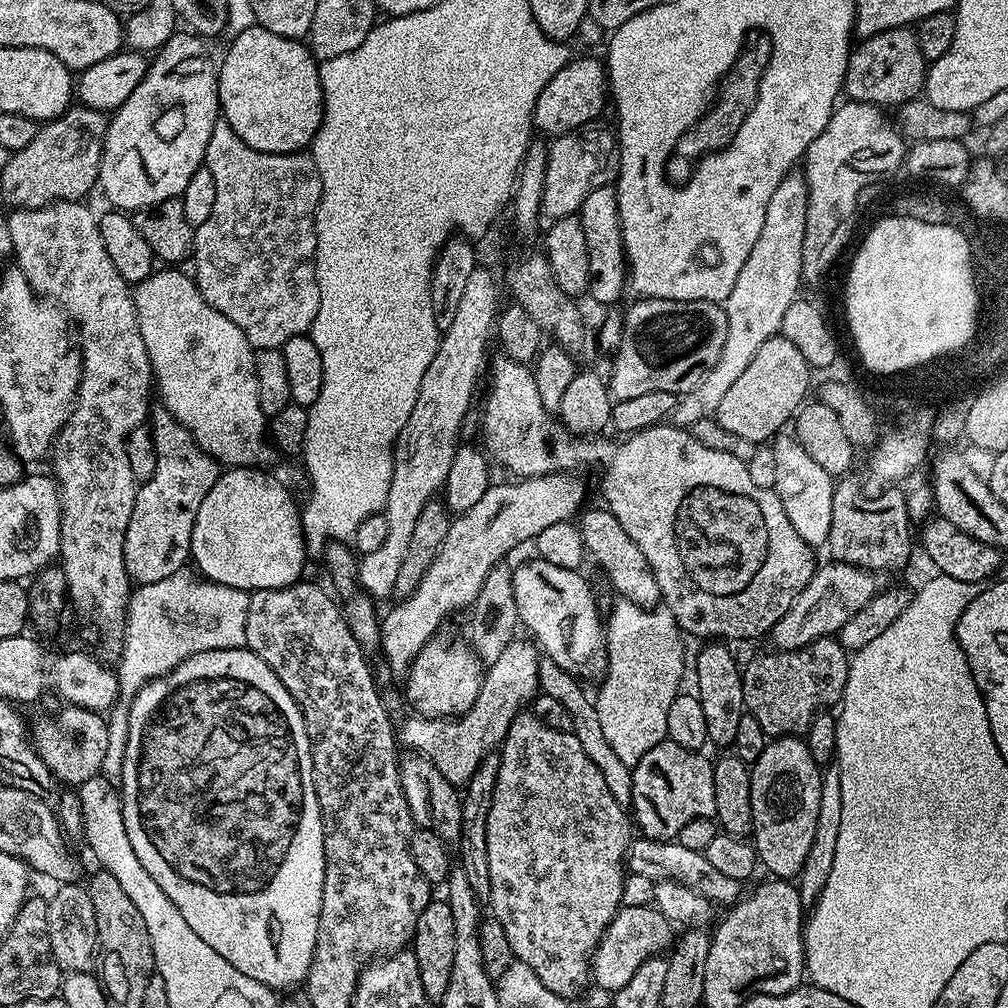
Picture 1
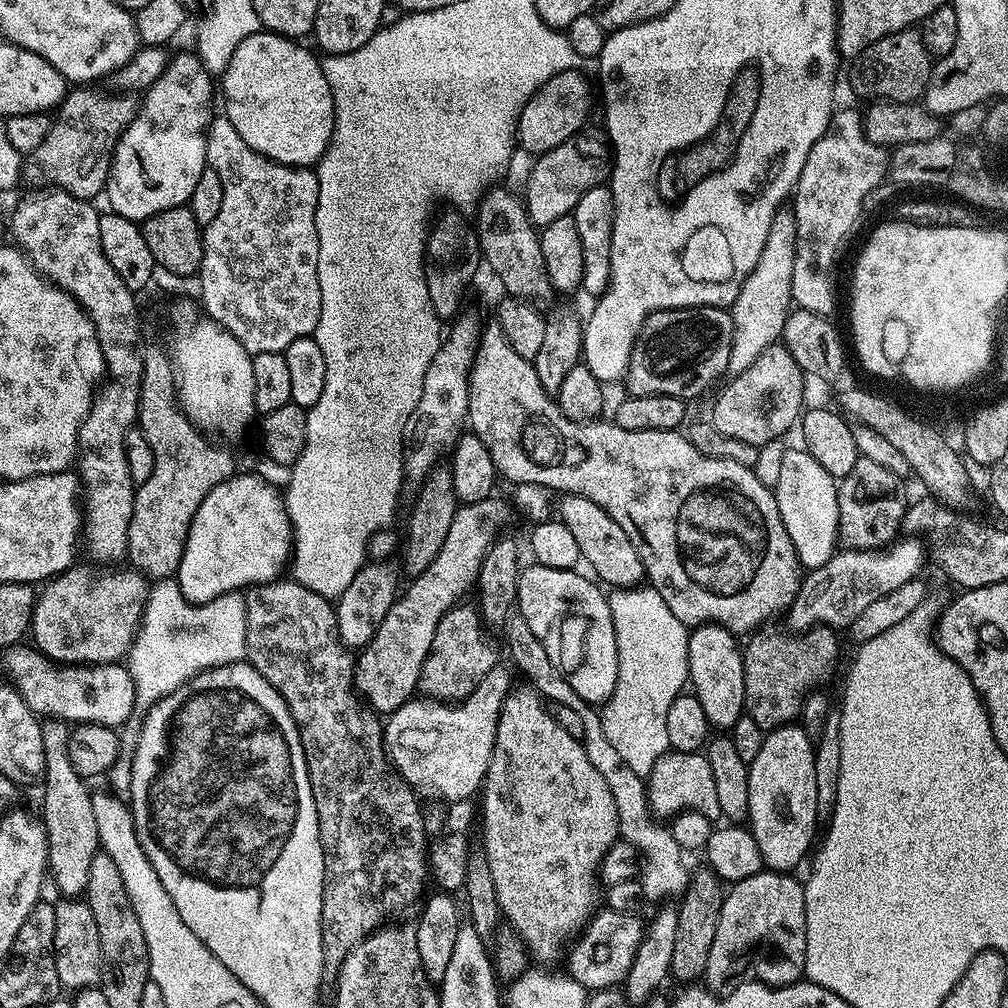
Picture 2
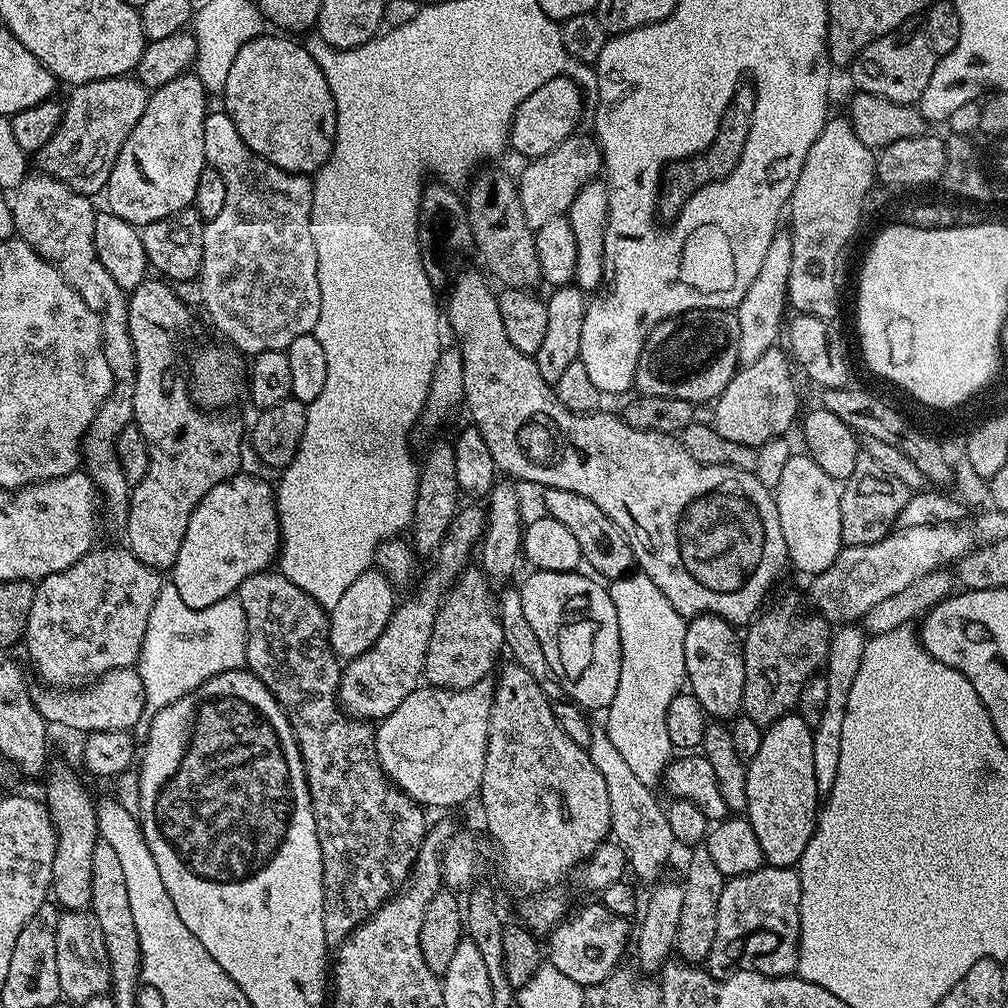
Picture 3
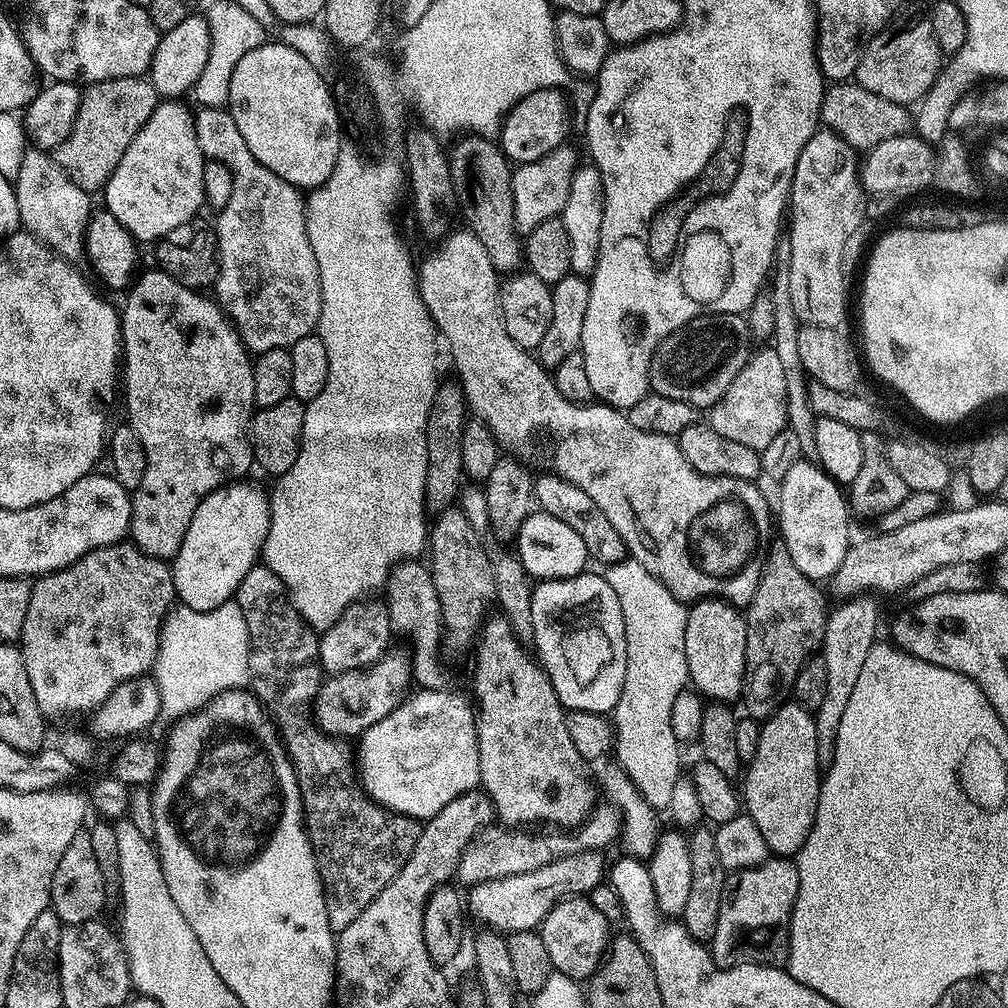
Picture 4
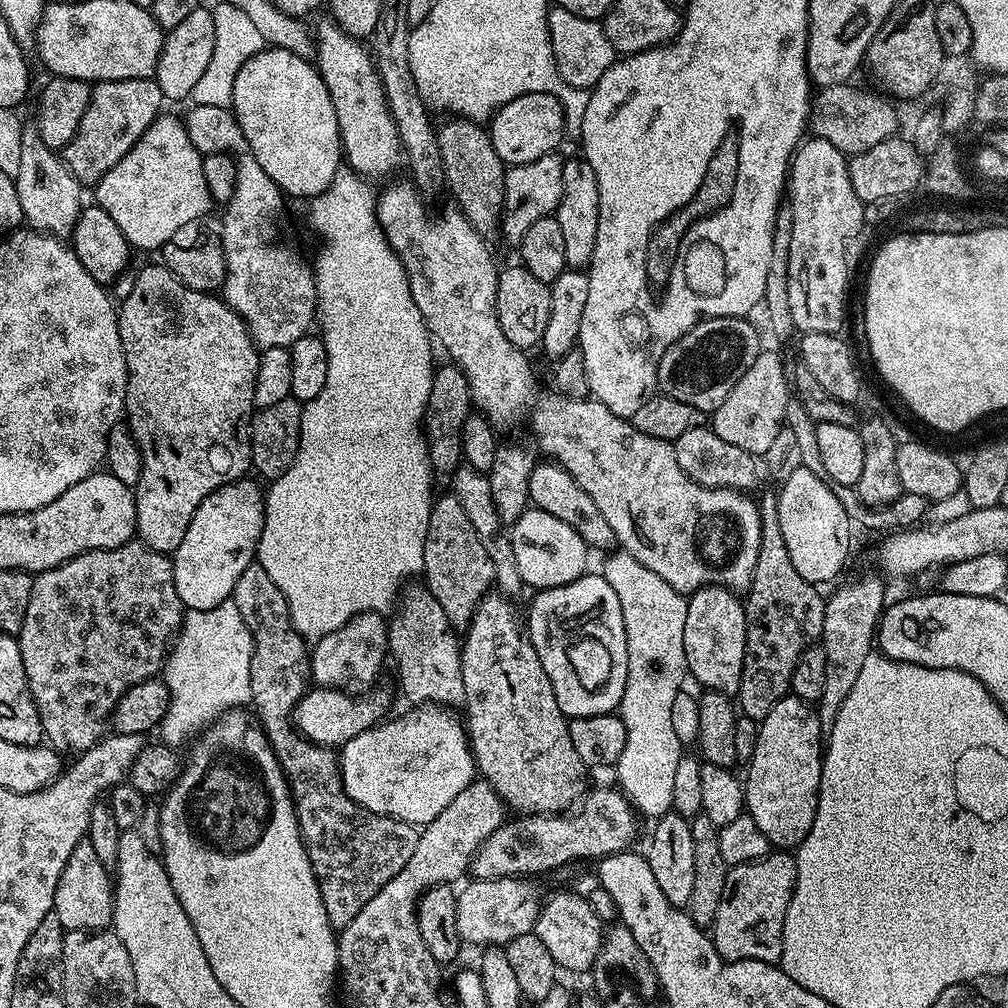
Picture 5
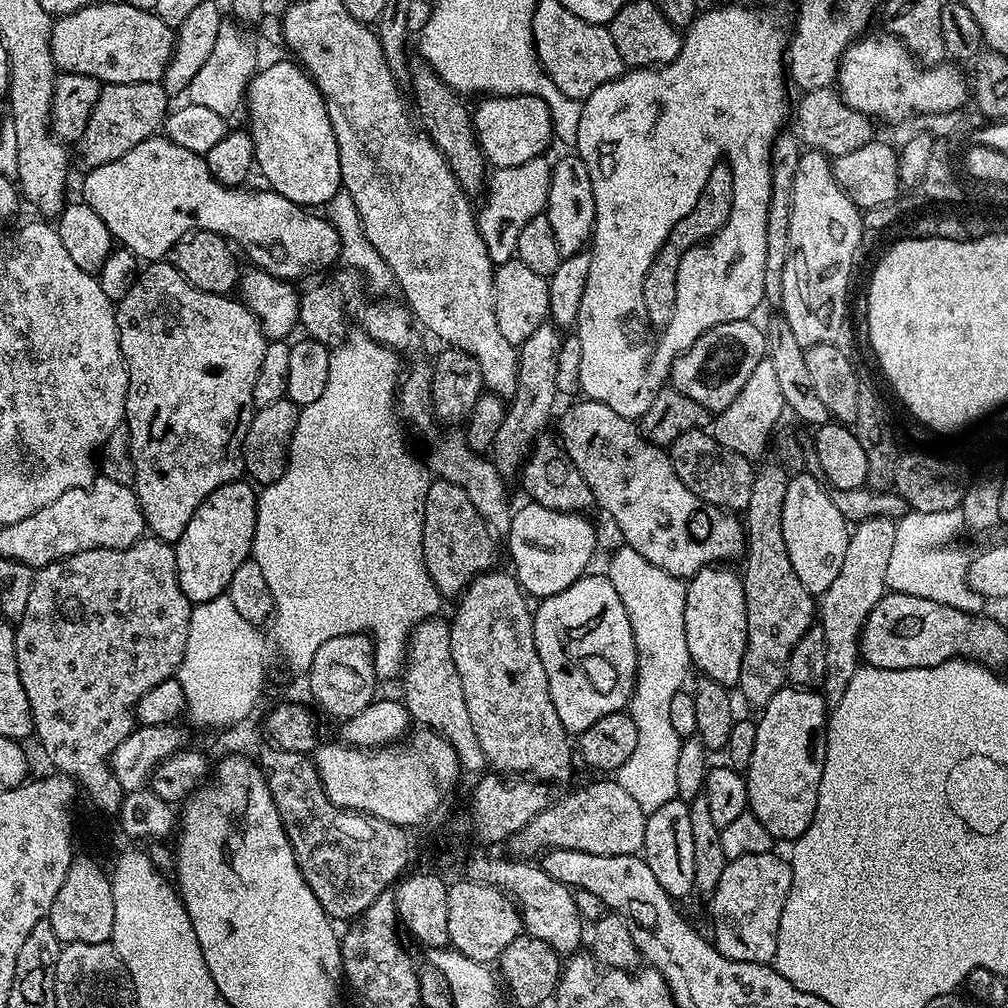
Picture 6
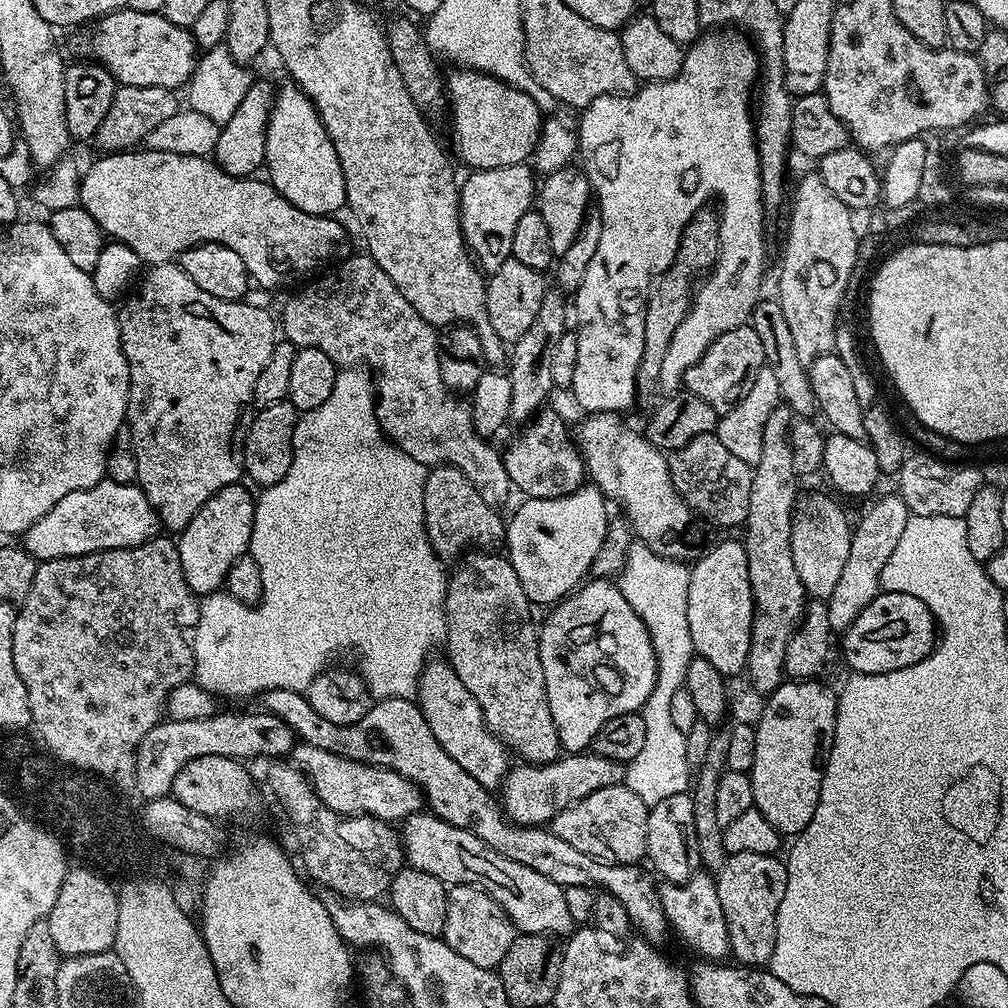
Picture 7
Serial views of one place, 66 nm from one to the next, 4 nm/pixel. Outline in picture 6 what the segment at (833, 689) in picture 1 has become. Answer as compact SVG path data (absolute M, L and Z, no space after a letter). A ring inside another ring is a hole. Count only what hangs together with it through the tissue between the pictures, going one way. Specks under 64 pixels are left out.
M772 462L772 464L764 464L755 469L756 477L750 486L750 502L748 503L746 511L742 516L742 523L746 529L746 555L743 557L742 565L742 579L744 581L744 601L746 602L746 614L748 615L748 641L746 642L746 650L742 654L742 674L740 675L740 682L738 691L744 695L744 700L748 704L753 704L756 710L763 710L770 702L770 698L774 698L774 694L778 694L780 688L785 687L788 678L788 663L790 662L790 654L794 650L794 646L799 642L806 630L810 630L814 621L818 616L818 604L811 592L806 590L806 586L802 586L802 582L798 582L798 574L794 574L794 566L790 566L790 554L786 554L786 538L782 538L782 502L786 498L786 486L790 479L790 474L782 467L779 462Z

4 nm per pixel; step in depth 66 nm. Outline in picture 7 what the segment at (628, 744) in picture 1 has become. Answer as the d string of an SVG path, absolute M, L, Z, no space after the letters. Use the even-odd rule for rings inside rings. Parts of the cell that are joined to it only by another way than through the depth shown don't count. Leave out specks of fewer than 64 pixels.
M634 542L628 547L624 568L618 574L622 598L634 606L652 639L656 659L656 681L650 698L646 698L642 715L646 722L646 743L641 753L625 767L624 783L648 807L690 786L690 766L686 762L686 738L670 719L670 698L684 687L687 666L694 657L690 622L686 622L686 598L690 590L690 568L687 563L658 554L649 544Z

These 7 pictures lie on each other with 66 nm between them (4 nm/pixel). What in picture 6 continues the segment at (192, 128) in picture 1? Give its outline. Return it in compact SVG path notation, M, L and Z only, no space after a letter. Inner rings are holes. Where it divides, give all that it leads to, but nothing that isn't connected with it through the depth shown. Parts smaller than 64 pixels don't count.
M157 134L148 140L144 140L138 146L134 146L134 150L130 150L130 154L126 154L122 158L118 158L118 162L110 162L106 166L98 166L91 169L87 173L88 177L84 180L84 196L83 199L90 205L93 210L98 214L106 226L112 232L113 237L125 249L128 249L144 262L156 262L161 258L167 257L171 253L172 247L178 242L178 238L182 238L182 234L187 232L194 232L197 228L206 230L207 232L216 232L219 236L227 238L229 241L241 244L242 247L248 251L248 256L252 259L251 263L255 267L264 269L265 272L271 276L278 276L281 278L296 278L292 276L308 276L311 272L316 272L320 267L328 268L332 263L337 263L340 260L340 235L338 230L334 230L334 226L323 215L315 216L315 211L309 210L307 207L290 202L282 194L271 190L263 190L257 196L243 196L239 187L228 187L222 185L212 176L212 173L207 168L205 157L199 152L191 152L182 146L174 143L173 140L165 138L163 135Z

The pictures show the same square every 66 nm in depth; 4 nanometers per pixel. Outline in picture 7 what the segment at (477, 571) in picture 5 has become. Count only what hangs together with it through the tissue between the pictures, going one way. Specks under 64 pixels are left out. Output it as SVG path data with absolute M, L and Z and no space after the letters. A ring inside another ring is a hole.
M437 464L425 475L424 478L424 525L426 526L426 534L428 540L432 544L432 548L436 551L437 556L447 558L447 556L461 555L460 548L463 550L484 550L489 546L496 546L492 544L503 545L506 540L506 520L505 517L500 517L495 507L486 502L486 498L482 498L482 494L478 494L478 490L474 490L474 486L470 482L470 478L466 478L466 474L462 474L462 470L458 470L453 464Z

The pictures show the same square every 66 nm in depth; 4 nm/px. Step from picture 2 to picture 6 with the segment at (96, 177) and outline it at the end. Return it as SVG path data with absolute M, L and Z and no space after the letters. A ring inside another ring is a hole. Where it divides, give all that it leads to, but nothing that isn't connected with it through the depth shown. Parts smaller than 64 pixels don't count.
M130 82L103 85L90 122L86 124L86 130L78 141L80 160L85 164L85 169L91 170L106 166L110 162L118 162L118 158L130 154L134 146L161 131L169 111L170 97L163 83Z

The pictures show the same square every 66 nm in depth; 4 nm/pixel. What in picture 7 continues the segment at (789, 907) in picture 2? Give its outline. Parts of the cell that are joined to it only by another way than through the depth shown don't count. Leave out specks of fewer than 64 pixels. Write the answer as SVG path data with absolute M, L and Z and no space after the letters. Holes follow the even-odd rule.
M731 854L715 873L718 902L722 902L728 950L733 961L744 966L764 966L771 961L778 906L786 890L787 877L785 861L779 855L766 854Z

